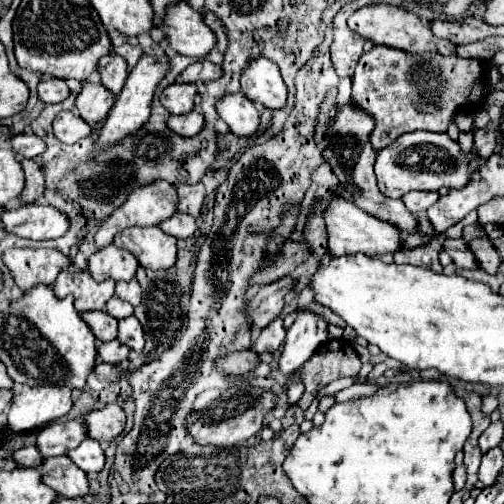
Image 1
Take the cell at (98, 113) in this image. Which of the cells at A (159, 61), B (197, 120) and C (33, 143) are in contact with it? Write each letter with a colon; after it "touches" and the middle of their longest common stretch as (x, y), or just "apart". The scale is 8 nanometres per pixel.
A: touches (109, 110)
B: apart
C: apart

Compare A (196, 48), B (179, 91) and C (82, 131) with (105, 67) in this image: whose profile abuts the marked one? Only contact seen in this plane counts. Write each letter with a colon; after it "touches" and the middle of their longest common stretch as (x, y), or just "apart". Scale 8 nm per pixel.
A: apart
B: apart
C: apart

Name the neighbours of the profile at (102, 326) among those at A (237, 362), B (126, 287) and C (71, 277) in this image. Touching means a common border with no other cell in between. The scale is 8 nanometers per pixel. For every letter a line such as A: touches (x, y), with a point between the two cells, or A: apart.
A: apart
B: apart
C: touches (91, 310)

